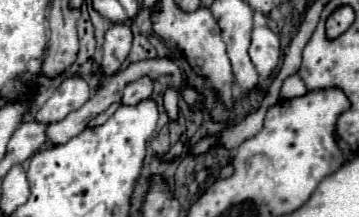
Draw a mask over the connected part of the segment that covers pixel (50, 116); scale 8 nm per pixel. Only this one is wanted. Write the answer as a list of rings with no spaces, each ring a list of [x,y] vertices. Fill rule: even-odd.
[[[68,77],[54,91],[54,95],[38,109],[36,121],[50,125],[62,121],[70,111],[82,107],[90,97],[90,87],[82,77]]]

